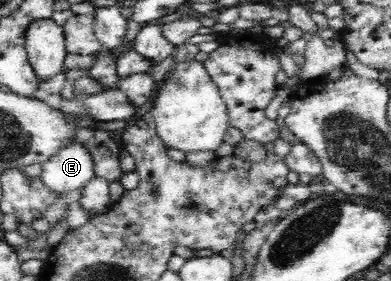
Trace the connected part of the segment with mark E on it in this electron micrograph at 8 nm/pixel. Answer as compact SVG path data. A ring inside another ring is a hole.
M73 137L41 163L40 179L52 193L66 196L73 190L85 189L86 184L95 178L93 166L91 153Z

